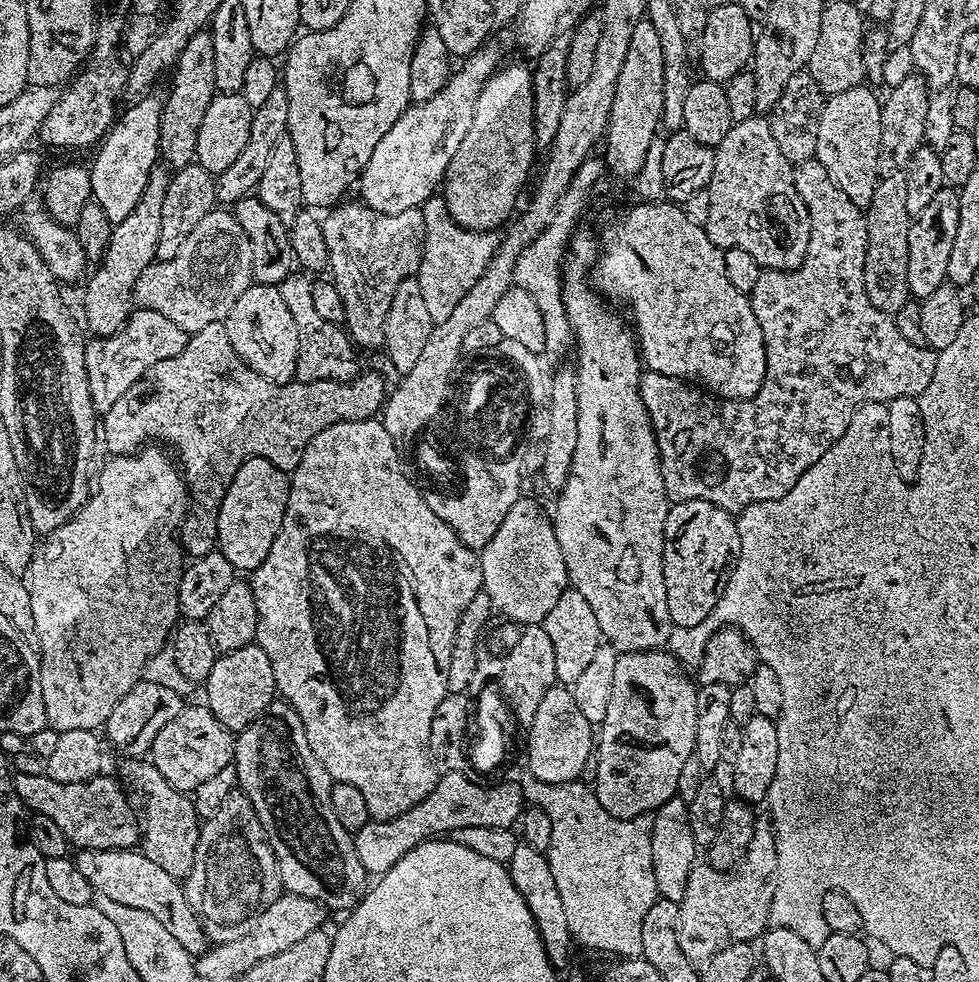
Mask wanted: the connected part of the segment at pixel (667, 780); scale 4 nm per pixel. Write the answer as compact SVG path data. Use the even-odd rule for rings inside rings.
M651 648L645 652L621 652L616 657L616 665L614 666L614 686L610 690L610 707L606 710L606 718L598 726L598 743L594 748L594 768L596 764L596 784L594 783L594 791L596 800L602 806L602 810L606 810L606 814L610 814L619 820L629 820L635 816L646 816L655 813L657 808L673 799L676 796L676 787L678 786L678 774L682 771L686 758L694 755L696 750L696 735L698 734L698 698L696 697L697 685L692 684L692 680L688 676L683 664L672 657L672 653L659 648Z

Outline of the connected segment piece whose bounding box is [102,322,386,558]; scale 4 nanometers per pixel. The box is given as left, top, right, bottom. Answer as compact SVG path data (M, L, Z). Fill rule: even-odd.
M210 322L210 326L202 326L202 330L189 335L182 354L174 354L174 358L166 358L166 362L158 362L158 366L150 366L150 370L146 370L143 378L138 382L134 382L134 386L130 386L130 390L126 390L126 394L122 394L122 398L118 398L118 402L114 402L114 406L110 406L110 410L103 413L102 444L103 447L105 444L109 448L109 453L112 456L127 456L145 447L149 442L159 442L161 445L171 449L175 459L178 461L179 467L182 469L184 482L188 486L188 511L184 513L184 520L180 524L178 533L180 546L189 557L195 558L217 551L218 510L222 506L222 498L226 498L226 490L230 490L230 482L234 482L234 478L240 473L241 466L250 457L261 456L266 458L270 462L274 462L274 466L278 466L284 472L290 474L298 466L298 462L302 462L302 454L306 450L306 446L310 446L310 438L314 438L314 434L322 434L322 430L326 430L326 426L334 426L338 422L373 419L383 409L385 399L386 387L384 388L383 378L378 373L368 372L368 370L361 371L359 376L346 382L334 382L333 380L293 382L291 384L275 384L270 382L266 378L262 378L262 374L250 370L250 366L246 366L246 362L242 362L242 358L238 358L234 346L230 346L230 338L226 338L226 326L224 323Z

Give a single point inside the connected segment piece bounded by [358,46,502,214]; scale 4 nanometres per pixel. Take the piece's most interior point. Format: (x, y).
(408, 166)

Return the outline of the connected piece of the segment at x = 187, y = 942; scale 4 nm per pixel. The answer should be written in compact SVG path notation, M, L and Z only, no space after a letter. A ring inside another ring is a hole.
M81 848L75 853L74 859L86 882L90 882L93 892L106 894L111 901L122 902L125 906L146 910L162 922L163 928L167 929L193 958L209 947L208 937L205 936L194 910L190 910L190 902L186 902L183 883L177 877L166 874L162 866L150 862L150 858L146 858L142 850Z

